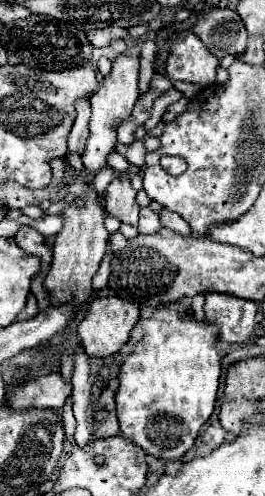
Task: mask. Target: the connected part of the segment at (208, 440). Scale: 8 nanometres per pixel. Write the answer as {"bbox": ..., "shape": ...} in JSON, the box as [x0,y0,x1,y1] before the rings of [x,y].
{"bbox":[201,425,227,449],"shape":[[[209,425],[209,427],[203,431],[203,435],[201,435],[203,443],[209,445],[211,449],[223,445],[223,443],[225,443],[225,437],[227,437],[227,431],[225,431],[223,427],[217,427],[217,425]]]}

